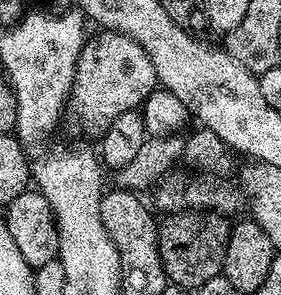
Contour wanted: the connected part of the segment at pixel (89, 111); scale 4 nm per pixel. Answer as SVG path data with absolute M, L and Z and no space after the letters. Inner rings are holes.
M99 30L96 33L96 36L94 33L86 40L81 54L77 58L77 70L71 87L69 108L70 111L75 111L76 118L89 131L101 134L109 126L109 122L113 122L113 118L117 118L126 112L136 111L142 106L145 98L149 98L149 94L155 91L157 81L153 62L149 62L149 54L145 54L145 50L141 50L141 46L137 46L137 42L133 42L133 38L129 38L120 32L106 30Z

